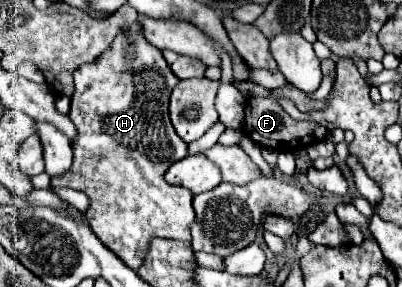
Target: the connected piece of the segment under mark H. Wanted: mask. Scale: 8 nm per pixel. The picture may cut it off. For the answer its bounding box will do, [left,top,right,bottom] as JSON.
[51,22,195,270]

